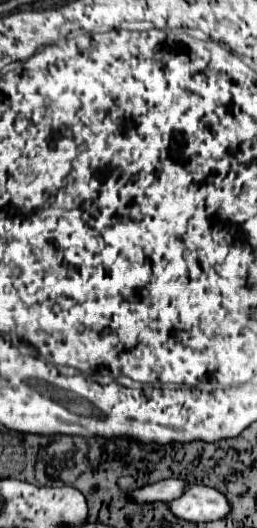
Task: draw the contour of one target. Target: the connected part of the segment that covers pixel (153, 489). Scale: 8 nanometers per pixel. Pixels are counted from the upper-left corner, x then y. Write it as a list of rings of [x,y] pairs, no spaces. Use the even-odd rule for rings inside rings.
[[[165,479],[153,485],[147,485],[143,489],[137,489],[131,493],[131,497],[139,503],[153,503],[153,501],[173,501],[181,493],[185,493],[185,487],[189,487],[183,479]]]

